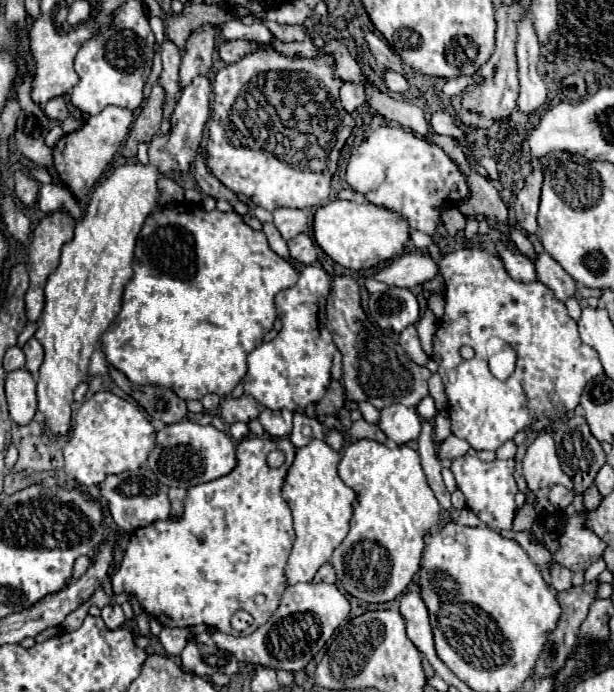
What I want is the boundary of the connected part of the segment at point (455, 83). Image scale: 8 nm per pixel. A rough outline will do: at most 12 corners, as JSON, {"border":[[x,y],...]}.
{"border":[[459,76],[447,80],[443,92],[459,96],[465,86],[477,82],[475,76]]}

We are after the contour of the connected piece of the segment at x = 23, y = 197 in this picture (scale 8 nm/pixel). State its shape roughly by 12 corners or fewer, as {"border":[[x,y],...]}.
{"border":[[15,172],[15,194],[33,206],[39,194],[37,180]]}

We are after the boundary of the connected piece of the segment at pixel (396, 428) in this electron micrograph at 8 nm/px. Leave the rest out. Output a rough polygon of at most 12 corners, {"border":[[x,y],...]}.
{"border":[[401,404],[383,408],[377,426],[395,444],[415,440],[419,414]]}

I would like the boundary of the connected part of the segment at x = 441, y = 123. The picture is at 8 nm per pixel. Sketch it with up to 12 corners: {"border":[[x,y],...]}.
{"border":[[447,112],[431,118],[431,128],[437,134],[455,140],[465,136],[455,118]]}

